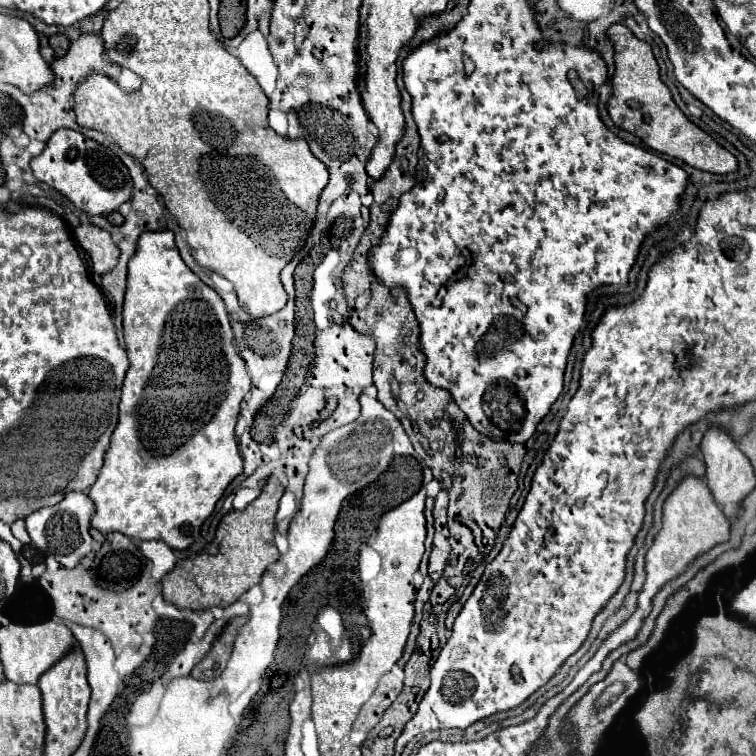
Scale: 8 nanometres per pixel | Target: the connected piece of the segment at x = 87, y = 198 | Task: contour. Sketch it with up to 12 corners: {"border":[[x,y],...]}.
{"border":[[60,128],[36,180],[78,210],[110,214],[132,178],[106,146]]}

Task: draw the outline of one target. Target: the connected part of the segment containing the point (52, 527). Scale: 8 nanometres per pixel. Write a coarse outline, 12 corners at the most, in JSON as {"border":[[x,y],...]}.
{"border":[[68,492],[32,512],[32,542],[74,568],[92,550],[92,500]]}

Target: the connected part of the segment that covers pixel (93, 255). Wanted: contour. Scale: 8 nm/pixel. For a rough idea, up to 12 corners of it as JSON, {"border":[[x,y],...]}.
{"border":[[88,222],[74,228],[92,270],[106,274],[120,250],[106,230]]}

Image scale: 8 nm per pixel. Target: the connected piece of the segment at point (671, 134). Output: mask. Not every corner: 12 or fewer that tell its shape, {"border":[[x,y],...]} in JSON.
{"border":[[622,24],[608,112],[648,148],[712,174],[736,156],[692,124],[652,46]]}

